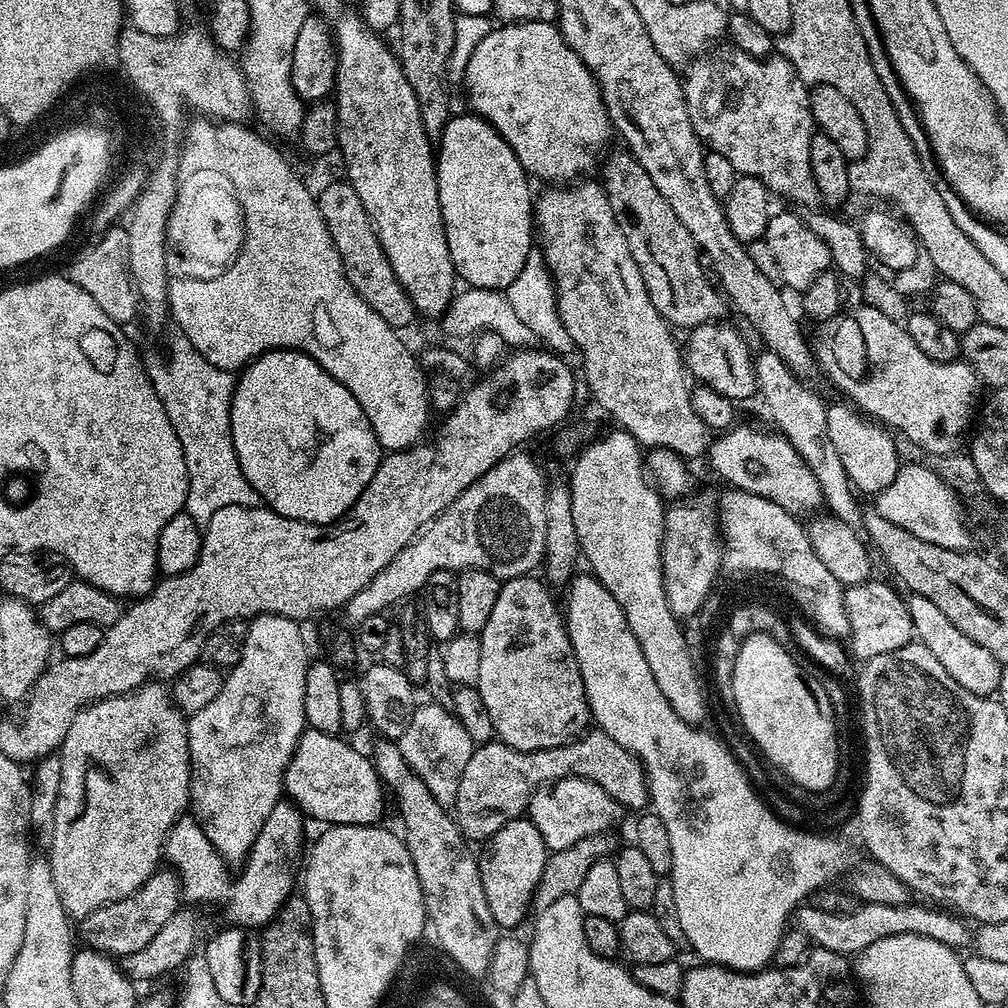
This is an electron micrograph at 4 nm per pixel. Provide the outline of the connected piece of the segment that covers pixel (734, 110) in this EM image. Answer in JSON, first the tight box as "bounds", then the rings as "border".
{"bounds":[682,44,822,206],"border":[[[728,44],[719,48],[710,58],[700,56],[687,65],[682,80],[687,114],[696,136],[709,151],[729,159],[737,175],[756,177],[773,195],[788,196],[799,206],[819,205],[822,197],[810,170],[814,125],[809,85],[800,79],[793,64],[783,55],[759,59]]]}

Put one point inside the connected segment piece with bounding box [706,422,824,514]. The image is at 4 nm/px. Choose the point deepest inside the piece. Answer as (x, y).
(764, 463)

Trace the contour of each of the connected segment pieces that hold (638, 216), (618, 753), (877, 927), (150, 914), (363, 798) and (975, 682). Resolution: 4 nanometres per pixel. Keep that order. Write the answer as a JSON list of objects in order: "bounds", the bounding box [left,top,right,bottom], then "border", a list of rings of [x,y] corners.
[{"bounds":[602,150,726,330],"border":[[[621,150],[605,162],[602,187],[626,238],[626,246],[630,246],[630,254],[634,254],[634,262],[638,262],[650,302],[654,302],[660,317],[676,330],[691,330],[699,324],[723,317],[720,315],[724,312],[724,304],[726,308],[725,297],[718,291],[709,273],[699,266],[700,252],[690,230],[678,222],[678,214],[670,210],[670,202],[658,194],[658,186],[650,182],[650,174],[642,170],[631,152]]]},{"bounds":[454,730,650,842],"border":[[[588,730],[583,733],[579,738],[573,738],[568,741],[567,744],[562,746],[554,746],[553,748],[547,748],[546,750],[534,750],[533,752],[519,752],[514,750],[508,744],[501,744],[499,742],[489,742],[487,744],[482,744],[476,746],[473,753],[470,755],[470,762],[467,763],[466,768],[462,770],[461,781],[458,782],[457,798],[454,805],[455,816],[454,819],[457,824],[460,825],[460,832],[464,835],[465,840],[469,842],[475,842],[475,840],[480,840],[479,842],[487,842],[495,832],[502,830],[502,826],[506,826],[506,822],[511,820],[519,820],[528,811],[528,803],[532,801],[532,795],[535,794],[539,788],[543,788],[547,785],[552,784],[556,780],[565,780],[566,778],[582,778],[583,780],[593,780],[598,786],[602,786],[602,790],[606,790],[612,798],[614,798],[623,809],[628,810],[628,808],[640,808],[636,810],[644,810],[649,807],[650,797],[648,794],[648,775],[644,773],[644,766],[641,764],[638,757],[632,753],[630,750],[626,750],[614,740],[606,735],[605,732],[599,730]]]},{"bounds":[794,902,970,958],"border":[[[808,902],[796,909],[794,928],[795,931],[806,934],[815,947],[825,948],[849,958],[855,957],[870,942],[878,942],[878,938],[890,938],[890,934],[922,934],[957,950],[963,950],[967,944],[969,947],[970,928],[968,932],[969,925],[959,915],[934,906],[928,907],[932,908],[915,902],[898,906],[861,903],[860,908],[854,910],[854,914],[830,914],[830,910],[818,910],[815,903]]]},{"bounds":[79,870,182,958],"border":[[[157,870],[132,896],[113,904],[101,904],[98,910],[79,921],[79,939],[81,936],[91,951],[102,952],[113,958],[123,958],[134,954],[134,950],[142,950],[142,946],[147,946],[154,939],[154,934],[158,934],[158,930],[162,930],[162,926],[166,926],[177,908],[181,907],[182,889],[179,883],[169,876],[163,870]]]},{"bounds":[284,728,385,825],"border":[[[308,728],[300,736],[298,746],[292,755],[292,761],[284,775],[284,792],[287,799],[293,801],[305,817],[321,820],[321,825],[334,824],[374,824],[379,825],[384,816],[384,792],[385,785],[376,773],[371,759],[363,756],[356,748],[351,748],[340,736],[322,734],[318,730]]]},{"bounds":[907,595,1002,697],"border":[[[909,595],[907,601],[915,639],[924,644],[926,650],[938,658],[938,662],[942,662],[946,674],[950,674],[950,678],[954,678],[962,690],[970,690],[970,694],[995,697],[1002,678],[1002,665],[998,658],[994,658],[990,650],[978,646],[978,642],[966,638],[966,634],[962,634],[962,630],[958,630],[958,626],[954,626],[954,622],[950,622],[950,618],[946,618],[946,614],[942,614],[942,610],[930,602],[930,598]]]}]

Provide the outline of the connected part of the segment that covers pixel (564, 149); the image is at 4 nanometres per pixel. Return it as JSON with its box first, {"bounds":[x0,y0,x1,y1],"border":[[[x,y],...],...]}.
{"bounds":[462,20,614,186],"border":[[[521,20],[519,22],[504,22],[499,26],[493,27],[492,31],[486,34],[486,38],[482,38],[482,42],[478,42],[478,50],[474,50],[474,54],[470,56],[470,62],[466,66],[466,74],[464,75],[462,81],[462,87],[468,91],[468,104],[473,113],[478,116],[483,116],[485,120],[488,121],[489,124],[492,125],[493,128],[499,132],[500,136],[504,141],[508,143],[510,146],[510,150],[514,150],[514,154],[518,158],[518,162],[524,168],[524,171],[528,173],[529,177],[535,178],[536,176],[540,180],[549,180],[547,183],[552,186],[564,186],[569,182],[575,181],[577,178],[583,177],[585,174],[583,172],[588,172],[592,167],[596,164],[596,155],[600,152],[600,147],[603,146],[604,143],[608,140],[608,135],[613,135],[614,129],[612,127],[612,120],[608,117],[608,112],[604,109],[604,99],[600,96],[600,87],[596,85],[596,79],[592,77],[592,71],[587,68],[582,62],[582,58],[578,58],[578,54],[574,54],[574,50],[570,50],[570,46],[564,41],[564,35],[560,33],[559,27],[555,23],[549,22],[547,20]]]}

